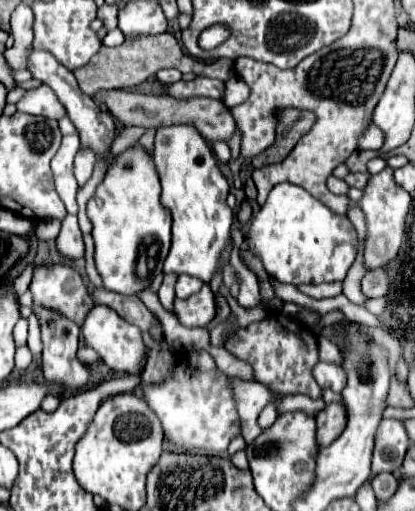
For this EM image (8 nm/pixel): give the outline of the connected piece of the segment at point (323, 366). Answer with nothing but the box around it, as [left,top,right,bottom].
[313,362,347,392]

